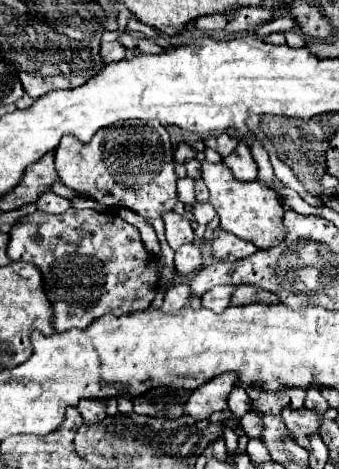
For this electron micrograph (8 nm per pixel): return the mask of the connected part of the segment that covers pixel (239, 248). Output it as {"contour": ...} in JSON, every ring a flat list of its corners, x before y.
{"contour":[[221,229,215,235,215,239,213,239,211,251,213,251,213,257,215,259,221,259,221,261,237,261,237,259,245,259,245,257,253,255,257,251,257,247,251,241,239,239,237,235,227,233,227,231]]}

